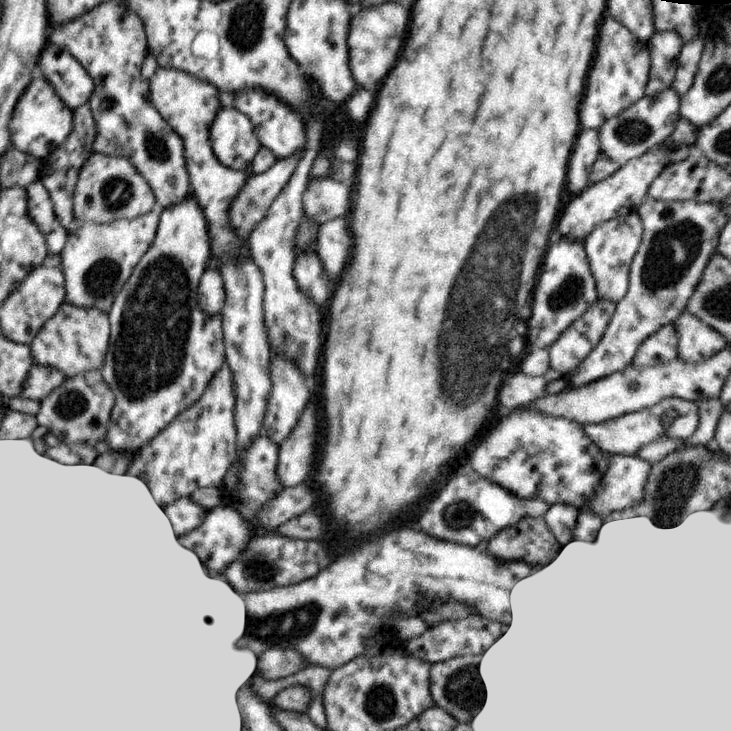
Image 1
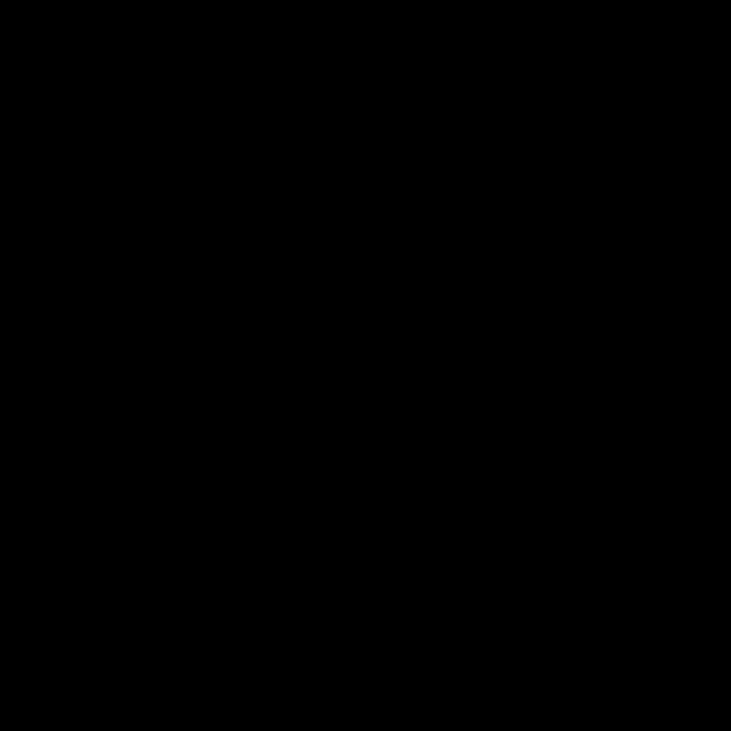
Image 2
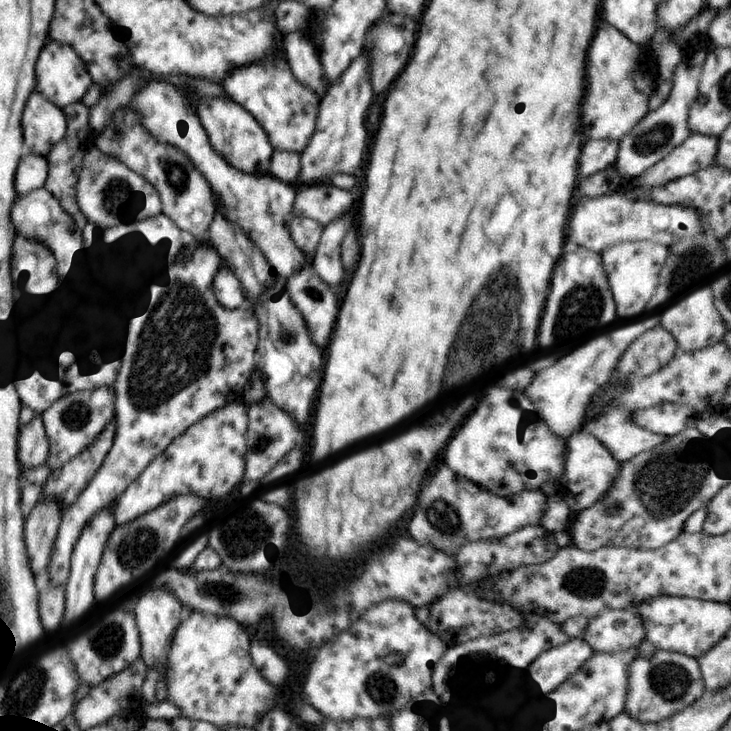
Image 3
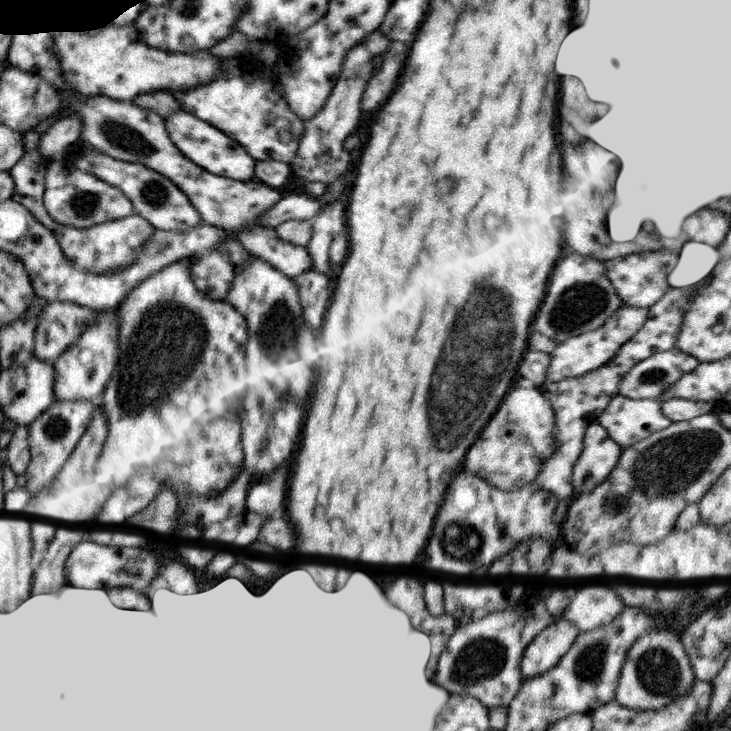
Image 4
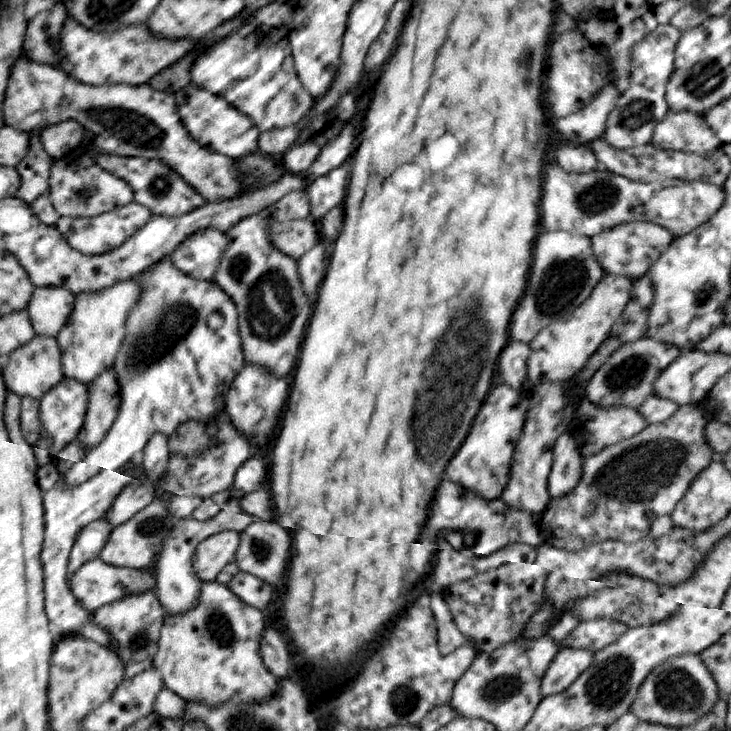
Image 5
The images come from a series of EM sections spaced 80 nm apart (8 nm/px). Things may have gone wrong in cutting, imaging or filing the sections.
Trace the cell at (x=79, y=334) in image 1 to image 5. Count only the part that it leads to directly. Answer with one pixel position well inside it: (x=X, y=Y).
(x=51, y=308)

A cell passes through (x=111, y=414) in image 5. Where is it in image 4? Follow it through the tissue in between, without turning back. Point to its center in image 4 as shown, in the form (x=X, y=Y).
(x=88, y=449)

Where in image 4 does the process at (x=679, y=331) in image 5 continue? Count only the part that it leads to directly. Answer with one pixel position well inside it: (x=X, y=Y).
(x=710, y=334)

